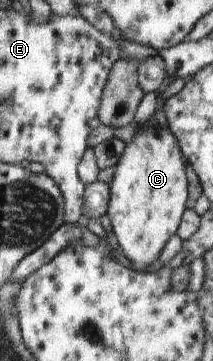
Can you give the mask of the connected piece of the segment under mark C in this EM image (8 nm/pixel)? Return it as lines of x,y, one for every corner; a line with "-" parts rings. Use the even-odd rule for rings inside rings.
154,122
139,127
133,141
124,145
110,183
107,214
119,249
137,272
155,262
168,240
176,234
188,200
189,181
185,158
177,139
168,129

